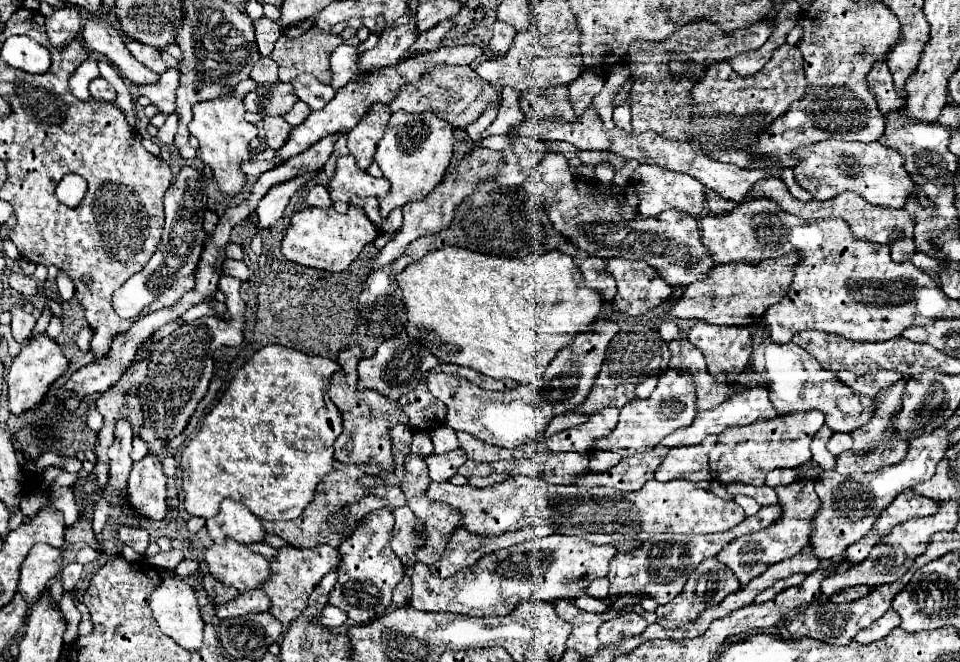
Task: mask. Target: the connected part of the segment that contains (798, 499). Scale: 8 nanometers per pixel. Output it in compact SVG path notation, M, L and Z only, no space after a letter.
M796 480L788 486L776 488L778 502L782 506L782 518L778 518L774 524L770 524L764 530L758 530L754 534L746 534L742 538L732 540L716 558L726 564L734 576L740 580L740 584L748 584L752 578L760 576L766 572L768 566L774 562L780 562L784 558L800 554L806 546L810 546L810 536L814 532L814 516L820 510L820 498L814 492L814 482L812 480Z

